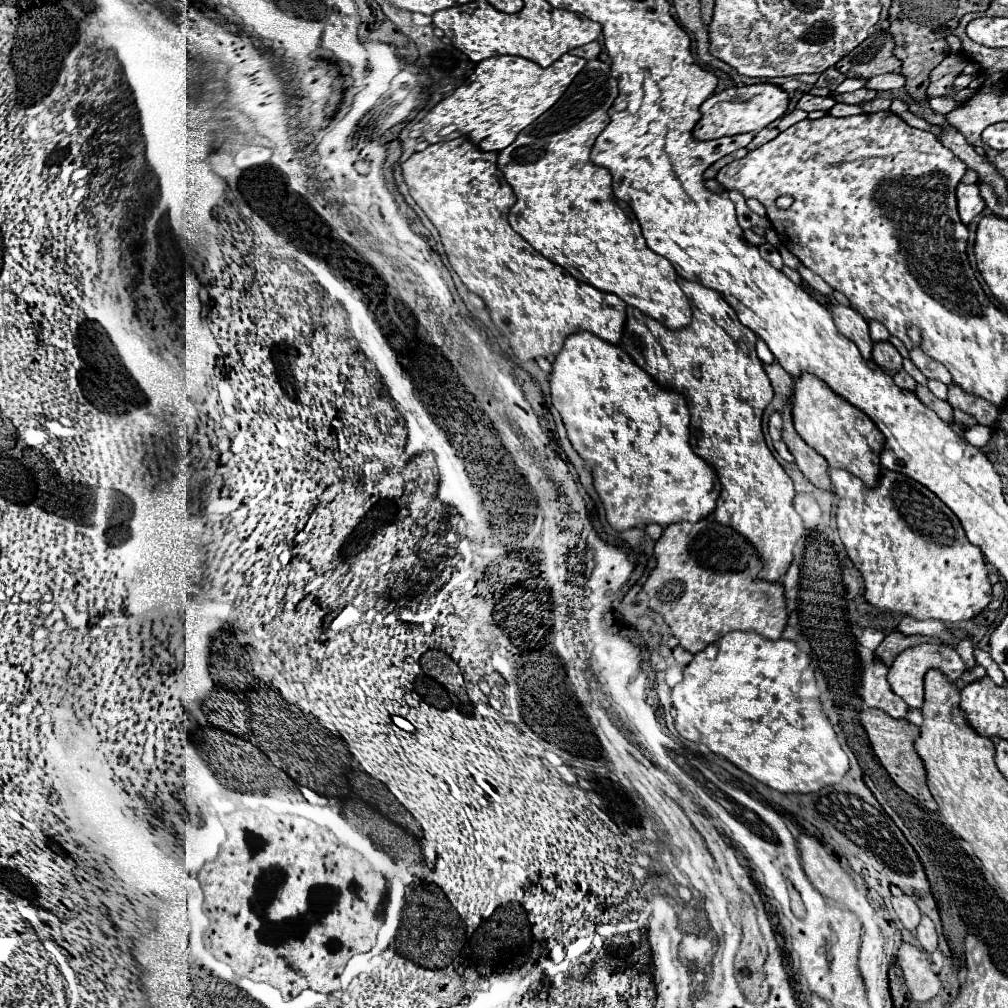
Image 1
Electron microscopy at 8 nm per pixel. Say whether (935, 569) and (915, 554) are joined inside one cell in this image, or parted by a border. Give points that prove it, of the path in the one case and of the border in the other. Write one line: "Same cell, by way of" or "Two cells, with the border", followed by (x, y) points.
Same cell, by way of (930, 564)

